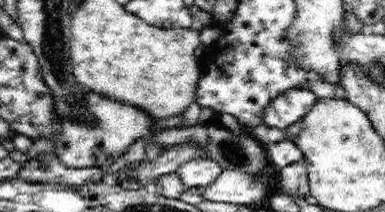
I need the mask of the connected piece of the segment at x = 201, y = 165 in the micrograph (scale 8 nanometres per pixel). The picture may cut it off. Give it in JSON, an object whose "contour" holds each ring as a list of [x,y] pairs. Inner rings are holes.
{"contour":[[[199,155],[183,163],[176,173],[186,188],[205,188],[223,171],[215,161],[204,159],[203,155]]]}

